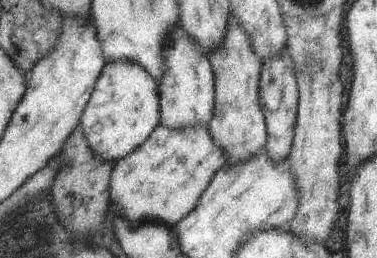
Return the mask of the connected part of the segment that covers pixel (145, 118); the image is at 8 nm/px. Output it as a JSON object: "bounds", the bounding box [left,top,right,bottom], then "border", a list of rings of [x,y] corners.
{"bounds":[80,61,158,163],"border":[[[128,61],[106,63],[96,89],[92,89],[92,99],[80,117],[80,135],[92,153],[92,157],[104,163],[116,163],[130,153],[136,153],[148,139],[150,131],[158,127],[158,85],[150,79],[144,69]]]}

